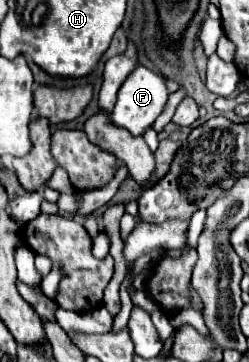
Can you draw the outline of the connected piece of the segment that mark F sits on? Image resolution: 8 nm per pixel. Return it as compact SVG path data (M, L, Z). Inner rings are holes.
M138 65L128 79L124 81L124 85L118 91L118 101L110 113L112 123L126 127L132 135L142 135L146 131L148 125L152 125L156 121L156 117L164 111L168 101L168 89L164 85L164 79L160 75L156 75L152 69Z

